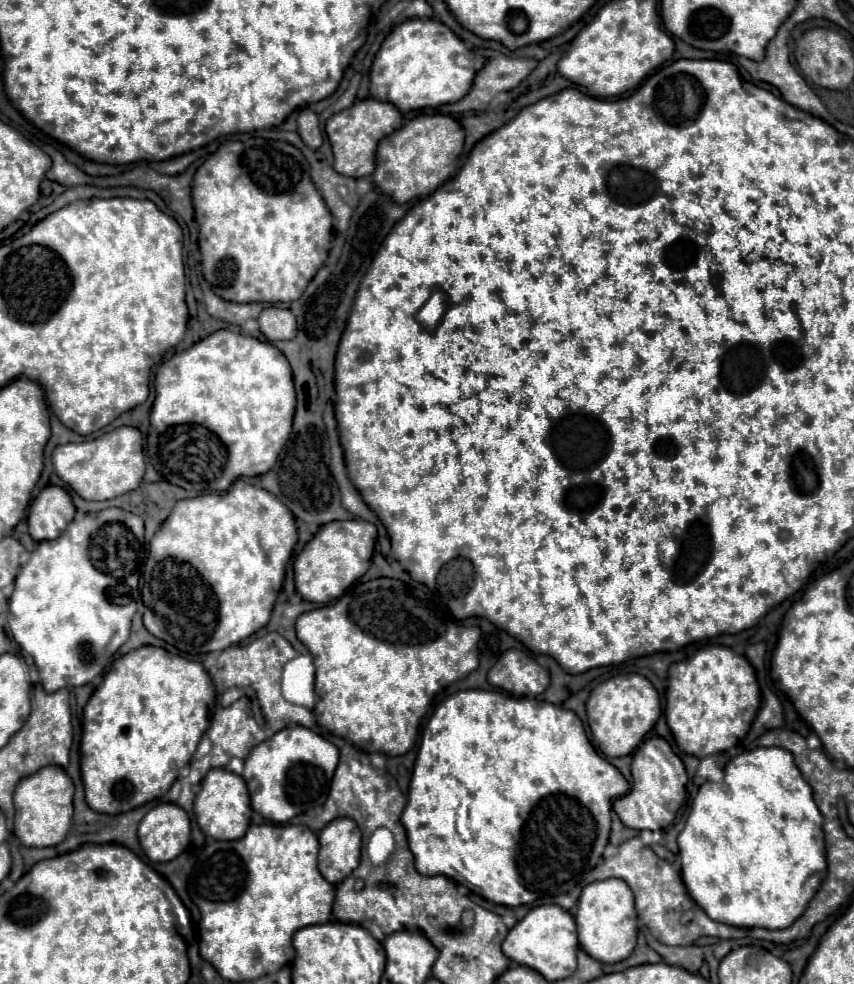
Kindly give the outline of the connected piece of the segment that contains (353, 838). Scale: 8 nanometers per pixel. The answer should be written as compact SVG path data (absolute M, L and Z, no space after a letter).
M335 818L319 832L319 872L331 884L339 884L343 878L359 866L361 832L351 818Z

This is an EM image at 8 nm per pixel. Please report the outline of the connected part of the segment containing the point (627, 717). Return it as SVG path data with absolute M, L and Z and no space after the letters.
M629 672L613 676L593 688L587 700L587 722L595 742L605 756L627 756L631 754L645 734L655 726L661 714L661 702L655 686L641 674Z

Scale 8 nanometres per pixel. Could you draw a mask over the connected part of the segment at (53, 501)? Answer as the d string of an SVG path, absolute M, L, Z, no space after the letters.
M47 486L33 500L27 516L29 534L33 540L53 540L57 538L75 516L75 506L71 496L61 486Z

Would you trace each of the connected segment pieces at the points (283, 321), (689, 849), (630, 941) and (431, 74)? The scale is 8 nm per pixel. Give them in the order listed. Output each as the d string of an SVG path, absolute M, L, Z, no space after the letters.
M265 308L259 316L259 328L269 338L269 342L275 340L291 340L297 336L297 322L291 310L287 308Z
M755 748L751 752L743 752L735 758L731 758L729 764L723 767L723 772L723 782L705 782L699 788L699 794L695 796L689 818L685 822L685 828L677 838L679 856L681 856L681 864L683 864L681 872L683 872L683 882L687 886L687 892L707 912L707 916L715 922L739 926L739 928L769 928L769 930L787 928L803 914L803 910L807 908L809 900L815 896L821 880L827 874L825 842L823 842L823 816L821 816L817 804L813 802L811 786L803 780L799 768L793 762L793 756L783 748Z
M619 878L591 882L579 896L579 910L575 914L581 948L599 962L615 964L625 960L637 942L637 914L631 888Z
M435 18L405 20L395 26L381 44L371 66L369 92L377 100L395 104L401 112L457 102L469 92L475 78L475 70L471 66L459 64L457 58L461 56L471 58L471 52L443 22Z

